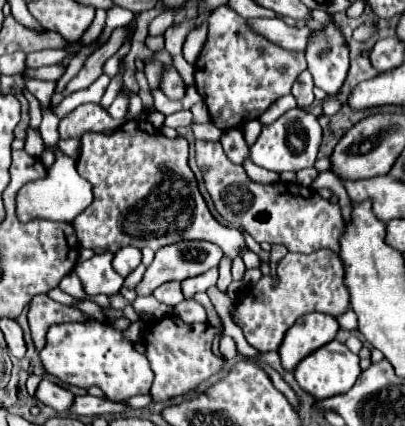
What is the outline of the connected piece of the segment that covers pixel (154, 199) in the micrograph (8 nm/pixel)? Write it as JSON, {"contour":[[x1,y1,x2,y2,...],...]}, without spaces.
{"contour":[[148,120,124,122,110,136,84,134,76,170,94,190,94,202,72,222,82,248,118,252,124,246,148,246,158,250,180,240,208,240,216,242,230,258,244,248,240,232,222,226,208,210,188,166,186,138,170,140]]}

